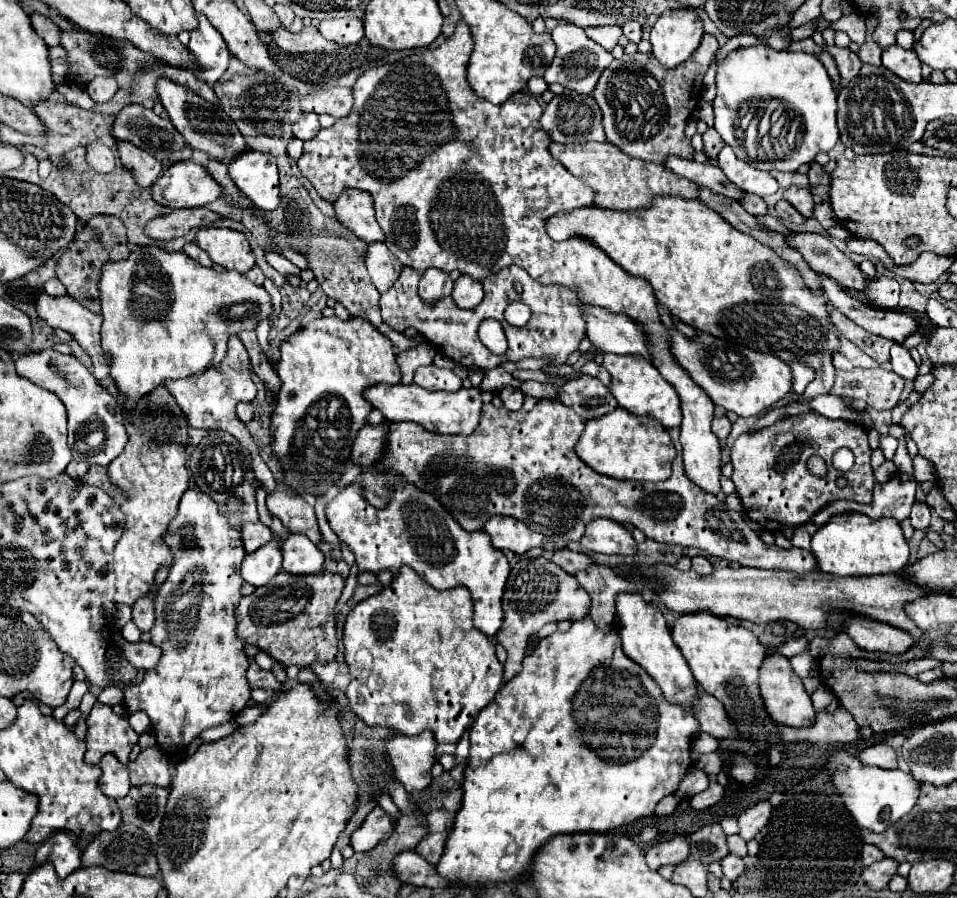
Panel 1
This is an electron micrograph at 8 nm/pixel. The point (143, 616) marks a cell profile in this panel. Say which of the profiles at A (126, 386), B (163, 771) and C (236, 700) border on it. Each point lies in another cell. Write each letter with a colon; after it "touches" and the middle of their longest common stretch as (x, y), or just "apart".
A: apart
B: apart
C: touches (155, 615)

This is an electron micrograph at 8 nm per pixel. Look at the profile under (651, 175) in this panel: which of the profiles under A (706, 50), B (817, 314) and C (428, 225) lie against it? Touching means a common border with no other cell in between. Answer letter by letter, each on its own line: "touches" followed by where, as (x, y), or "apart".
A: touches (632, 157)
B: touches (645, 206)
C: touches (571, 173)

